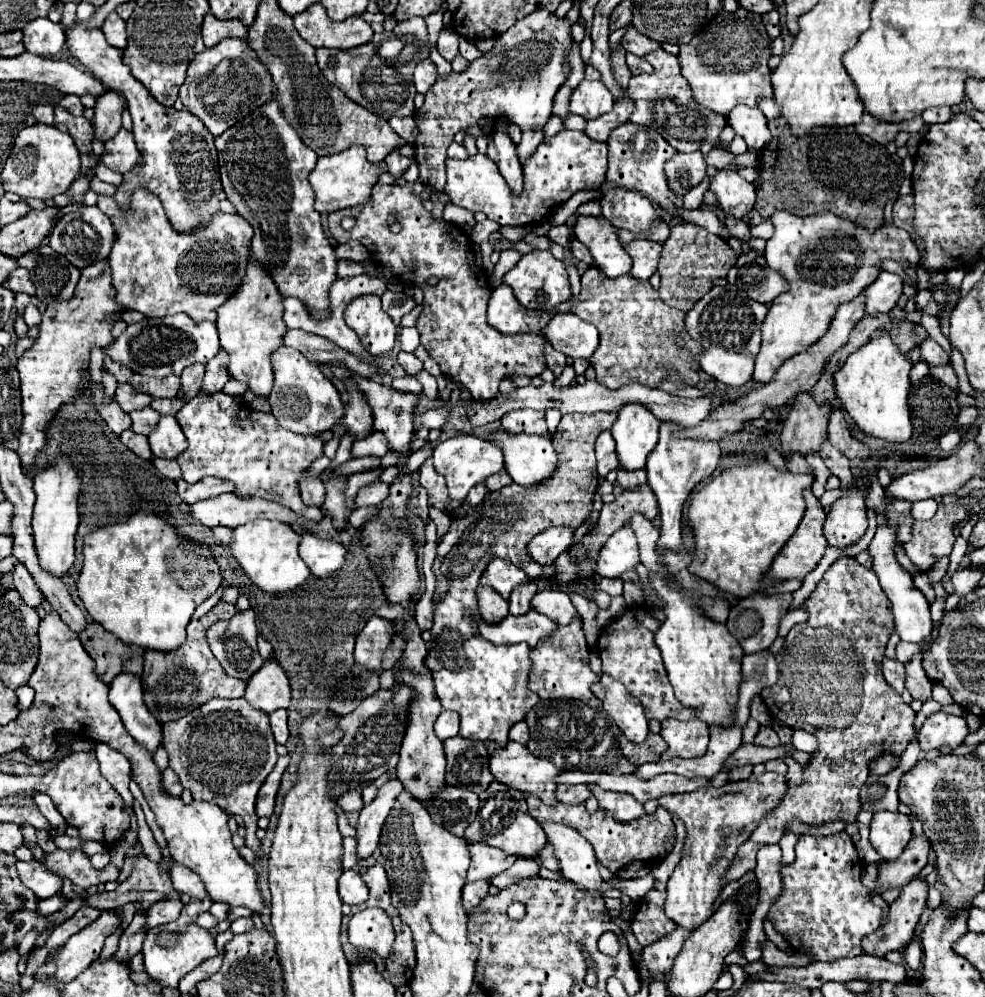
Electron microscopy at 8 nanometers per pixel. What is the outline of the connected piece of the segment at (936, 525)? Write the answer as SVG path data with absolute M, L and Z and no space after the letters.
M941 505L941 511L933 519L915 521L913 539L903 547L919 571L927 571L937 559L951 553L955 543L953 525L963 521L965 515L967 511L959 505Z

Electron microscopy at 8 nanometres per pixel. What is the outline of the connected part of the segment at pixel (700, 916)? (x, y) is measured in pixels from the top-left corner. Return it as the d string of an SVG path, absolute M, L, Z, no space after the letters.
M765 771L763 775L751 775L745 781L727 783L719 789L707 787L683 795L665 795L659 799L659 805L669 813L679 815L685 821L687 837L683 847L681 863L667 881L667 901L665 915L675 921L677 927L695 931L713 915L713 903L723 889L723 877L745 839L757 829L759 821L771 813L785 797L787 781L779 773Z

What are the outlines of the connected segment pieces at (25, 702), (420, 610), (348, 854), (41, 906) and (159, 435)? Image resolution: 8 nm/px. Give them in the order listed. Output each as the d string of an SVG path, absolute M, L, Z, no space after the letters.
M23 685L23 687L19 687L15 693L17 693L17 697L19 697L19 709L21 709L21 711L29 709L29 705L31 705L31 701L33 701L33 689L31 689L29 685Z
M423 593L421 599L415 605L415 619L419 623L419 629L431 629L433 625L433 595Z
M343 837L343 869L353 869L357 863L357 839Z
M56 895L48 899L40 900L37 907L39 915L46 916L62 909L68 904L69 900L61 895Z
M171 415L161 417L157 429L149 435L151 453L161 459L177 459L185 451L185 435L177 425L177 419Z

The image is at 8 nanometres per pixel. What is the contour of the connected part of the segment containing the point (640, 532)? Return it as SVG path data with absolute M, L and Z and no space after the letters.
M641 513L633 515L631 517L631 529L635 531L637 535L637 541L639 541L639 553L641 553L641 563L647 567L649 573L653 573L653 569L657 569L657 527L641 517Z

